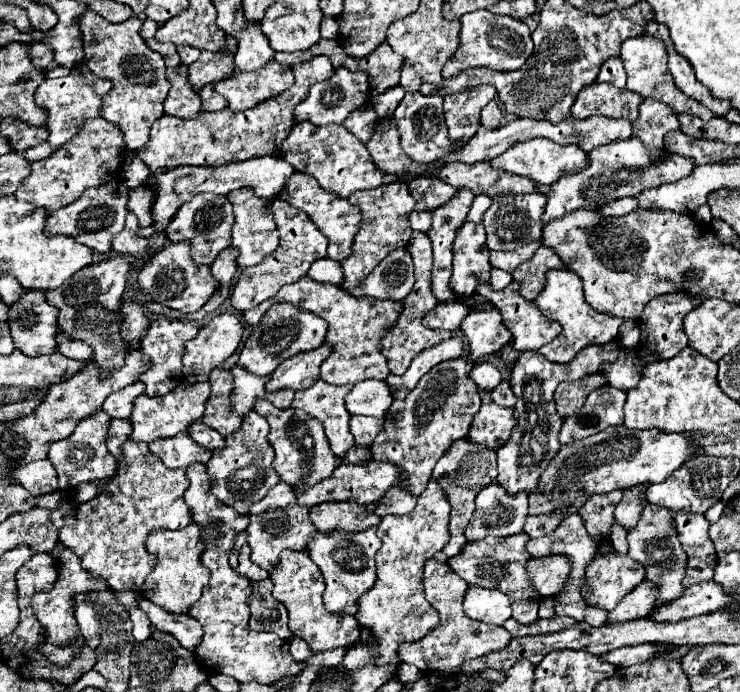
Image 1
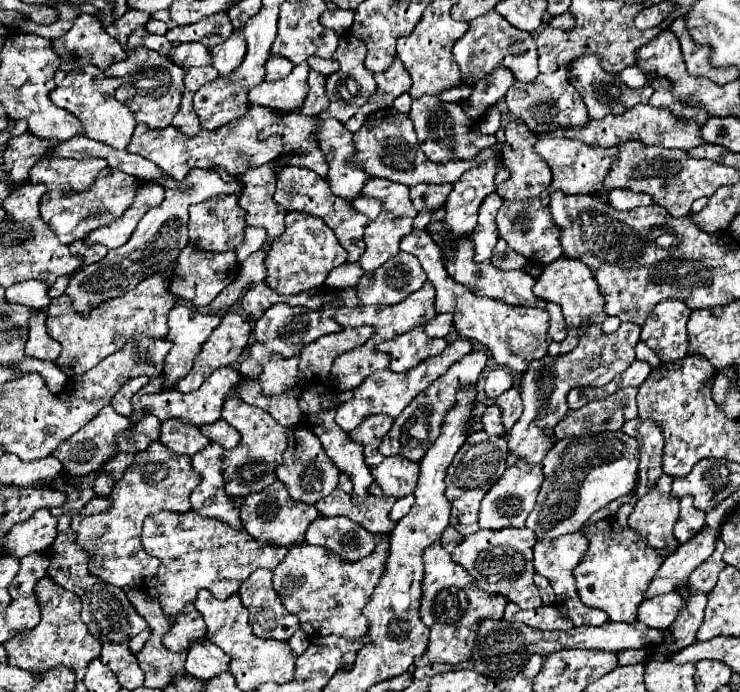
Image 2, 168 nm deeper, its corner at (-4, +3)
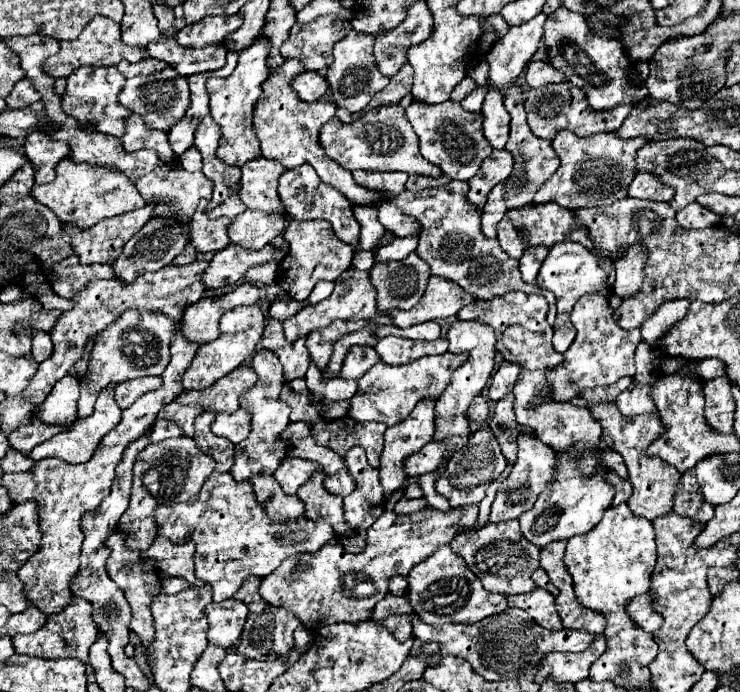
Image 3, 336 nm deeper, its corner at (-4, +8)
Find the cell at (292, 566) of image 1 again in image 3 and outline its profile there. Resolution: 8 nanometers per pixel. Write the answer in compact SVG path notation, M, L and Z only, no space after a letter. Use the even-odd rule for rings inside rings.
M476 506L450 512L428 508L408 516L384 510L382 516L378 516L378 520L384 522L374 522L368 528L368 542L360 554L346 552L346 548L334 540L332 544L324 544L318 552L288 556L276 572L262 578L260 596L268 604L276 604L292 612L308 630L334 622L372 620L372 608L388 594L388 580L392 576L408 576L414 564L428 558L436 546L450 544L462 526L472 528L476 518Z

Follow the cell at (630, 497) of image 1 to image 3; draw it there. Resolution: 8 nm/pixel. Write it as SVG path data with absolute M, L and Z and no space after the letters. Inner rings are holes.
M632 386L632 388L628 388L626 392L622 392L622 394L616 398L616 406L620 408L620 412L622 412L626 418L658 412L658 408L654 406L654 402L652 402L650 396L648 396L648 390L650 390L650 388L652 388L652 386Z

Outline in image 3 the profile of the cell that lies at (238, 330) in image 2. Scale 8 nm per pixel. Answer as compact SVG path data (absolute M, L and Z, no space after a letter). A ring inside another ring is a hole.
M238 306L234 310L228 310L220 318L220 336L218 340L204 344L198 348L192 364L182 376L184 390L200 390L214 384L218 378L232 372L232 368L238 368L242 362L246 362L258 348L258 342L264 332L264 316L258 306Z

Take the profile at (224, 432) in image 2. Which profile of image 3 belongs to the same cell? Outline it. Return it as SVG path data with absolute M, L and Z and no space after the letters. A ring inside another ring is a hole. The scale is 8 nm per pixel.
M238 408L232 414L216 414L210 428L216 436L224 436L232 444L238 444L250 432L250 414L242 408Z

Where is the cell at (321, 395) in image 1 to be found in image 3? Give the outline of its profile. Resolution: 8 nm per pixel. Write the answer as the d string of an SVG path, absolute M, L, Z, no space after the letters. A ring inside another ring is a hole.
M350 448L348 450L348 456L344 456L344 462L346 462L346 468L348 468L348 474L354 478L354 482L356 482L356 490L350 494L350 496L346 496L344 498L344 518L346 518L346 522L352 526L352 528L356 528L356 530L360 530L358 532L358 536L356 538L352 538L352 540L342 540L342 544L344 544L344 548L348 550L348 552L360 552L362 548L364 548L364 540L366 540L366 530L374 524L374 520L384 512L384 496L382 496L382 484L380 484L380 480L378 480L378 470L376 468L372 468L368 462L366 462L366 452L364 452L364 448Z

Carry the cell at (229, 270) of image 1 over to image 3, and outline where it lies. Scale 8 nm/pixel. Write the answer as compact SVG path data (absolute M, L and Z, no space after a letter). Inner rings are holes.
M246 210L230 224L228 236L232 244L258 250L270 244L278 234L282 234L282 228L284 228L282 212L266 214L266 212Z

